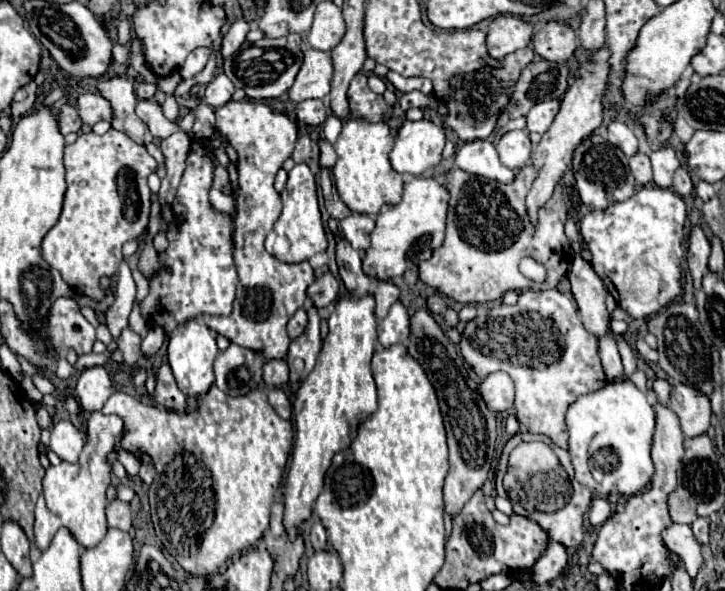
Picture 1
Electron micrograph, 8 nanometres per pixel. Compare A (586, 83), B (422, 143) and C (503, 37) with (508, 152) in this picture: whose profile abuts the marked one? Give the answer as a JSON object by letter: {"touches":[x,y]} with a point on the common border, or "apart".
{"A":{"touches":[531,154]},"B":"apart","C":"apart"}

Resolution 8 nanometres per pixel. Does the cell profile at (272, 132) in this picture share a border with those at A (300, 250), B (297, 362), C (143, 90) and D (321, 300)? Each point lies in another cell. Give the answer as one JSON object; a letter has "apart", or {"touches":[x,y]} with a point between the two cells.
{"A":{"touches":[270,231]},"B":{"touches":[288,349]},"C":"apart","D":{"touches":[307,288]}}

